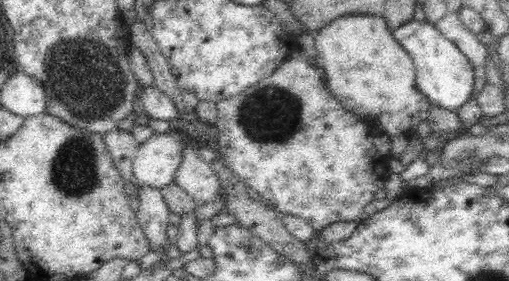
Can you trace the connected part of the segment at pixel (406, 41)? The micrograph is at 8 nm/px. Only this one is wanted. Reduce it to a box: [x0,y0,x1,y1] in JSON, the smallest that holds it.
[392,21,474,111]

